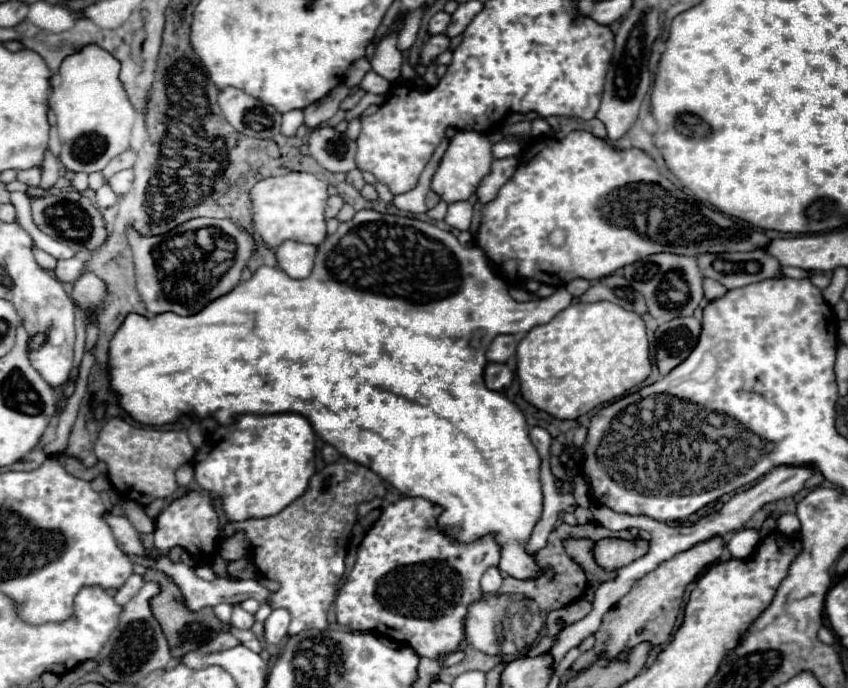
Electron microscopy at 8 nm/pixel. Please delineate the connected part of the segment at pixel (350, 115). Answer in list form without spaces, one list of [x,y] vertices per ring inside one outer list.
[[[366,93],[366,95],[360,99],[360,103],[358,103],[352,111],[346,113],[346,119],[350,121],[350,119],[354,119],[356,115],[362,115],[370,105],[382,105],[386,99],[388,99],[388,95],[372,95],[372,93]]]

